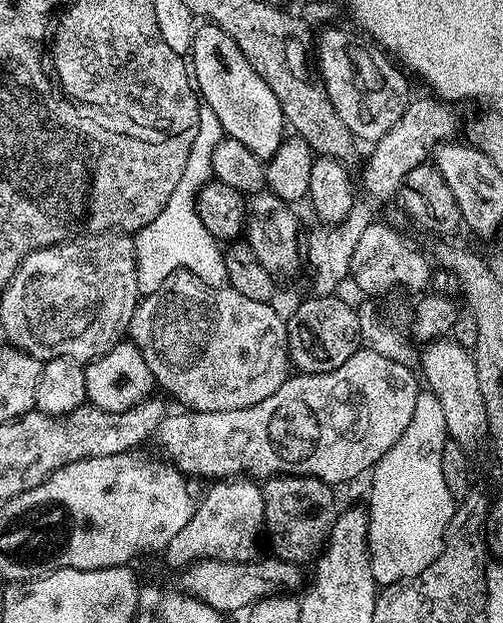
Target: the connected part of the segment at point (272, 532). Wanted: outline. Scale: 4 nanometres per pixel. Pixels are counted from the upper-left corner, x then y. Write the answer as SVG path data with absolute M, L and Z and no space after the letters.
M286 475L269 477L262 485L266 541L272 544L271 556L297 563L311 562L323 549L327 533L336 518L333 488L317 477Z

